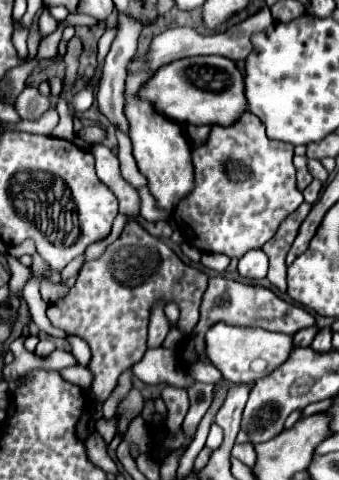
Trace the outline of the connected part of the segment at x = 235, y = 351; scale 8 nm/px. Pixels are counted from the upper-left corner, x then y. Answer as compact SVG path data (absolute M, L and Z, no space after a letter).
M219 322L211 326L205 334L205 354L207 360L223 374L223 380L239 384L239 382L255 382L267 374L271 374L277 366L281 366L293 348L293 338L279 332L267 332L259 328L241 328L241 326L225 326Z

